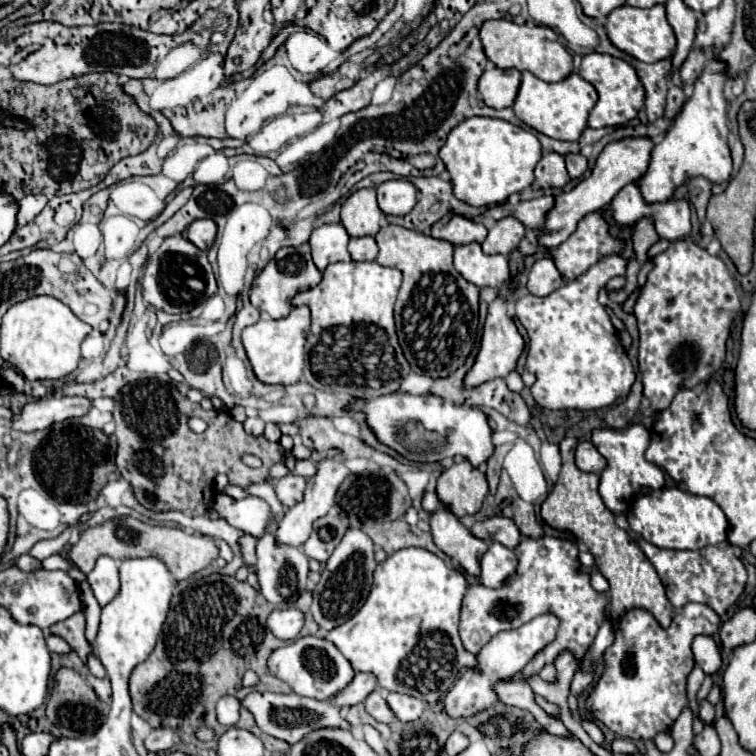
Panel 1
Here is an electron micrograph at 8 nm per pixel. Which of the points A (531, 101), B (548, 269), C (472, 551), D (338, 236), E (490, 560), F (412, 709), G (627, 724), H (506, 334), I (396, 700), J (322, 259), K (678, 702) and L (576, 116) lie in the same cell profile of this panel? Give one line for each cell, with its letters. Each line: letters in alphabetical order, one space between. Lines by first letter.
A L
B
C
D J
E
F I
G K
H

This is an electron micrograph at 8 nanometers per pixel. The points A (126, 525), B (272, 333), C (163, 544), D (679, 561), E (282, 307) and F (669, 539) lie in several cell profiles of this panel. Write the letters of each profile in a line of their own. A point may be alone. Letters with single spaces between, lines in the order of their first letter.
A C
B
D
E
F

